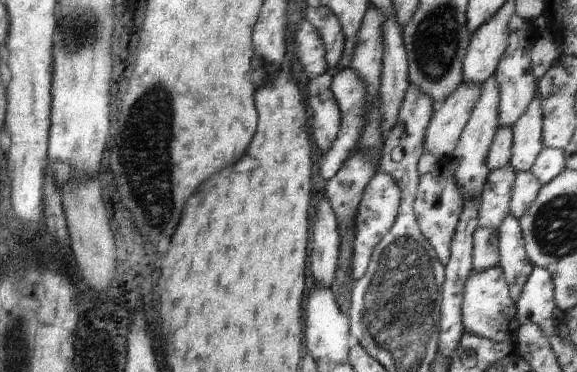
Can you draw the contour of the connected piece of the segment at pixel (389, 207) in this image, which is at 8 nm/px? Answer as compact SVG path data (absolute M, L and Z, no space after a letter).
M377 172L370 183L366 185L364 193L362 193L362 201L358 205L358 211L355 215L355 233L352 245L352 273L354 280L362 279L368 265L374 247L384 239L387 232L390 231L396 219L400 202L402 199L401 191L391 175Z

